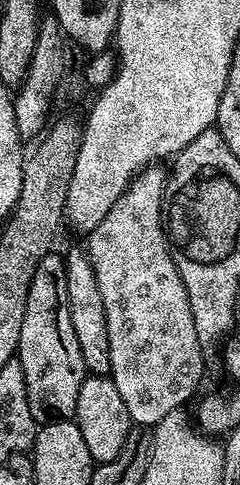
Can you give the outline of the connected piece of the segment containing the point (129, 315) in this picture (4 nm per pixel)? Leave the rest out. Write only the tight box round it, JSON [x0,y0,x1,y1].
[86,166,205,429]

